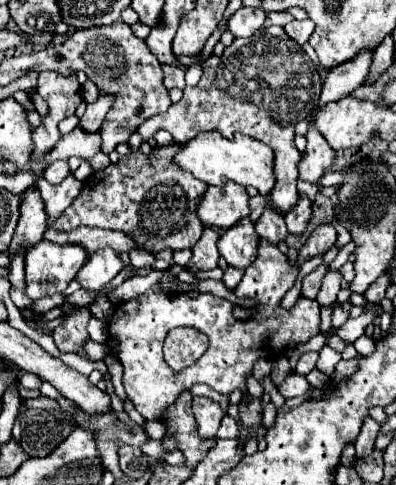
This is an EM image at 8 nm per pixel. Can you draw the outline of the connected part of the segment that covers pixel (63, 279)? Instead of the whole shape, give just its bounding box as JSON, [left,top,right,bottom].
[26,241,88,299]

